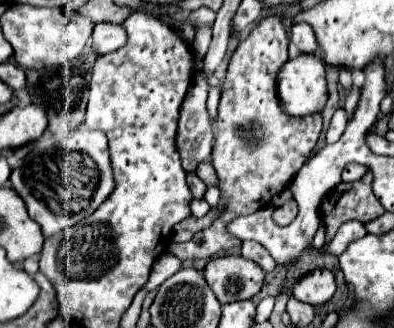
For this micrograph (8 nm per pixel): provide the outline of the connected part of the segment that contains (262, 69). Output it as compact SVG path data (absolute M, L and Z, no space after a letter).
M269 16L261 20L233 52L221 90L219 114L215 120L217 132L211 152L211 164L219 180L217 188L221 190L221 200L217 204L221 214L209 228L197 232L189 242L173 244L173 254L179 260L211 258L221 250L241 246L241 240L227 232L227 224L237 216L269 206L273 196L289 186L293 176L311 156L323 127L321 114L295 118L279 108L277 72L289 60L287 44L289 38L281 20Z

